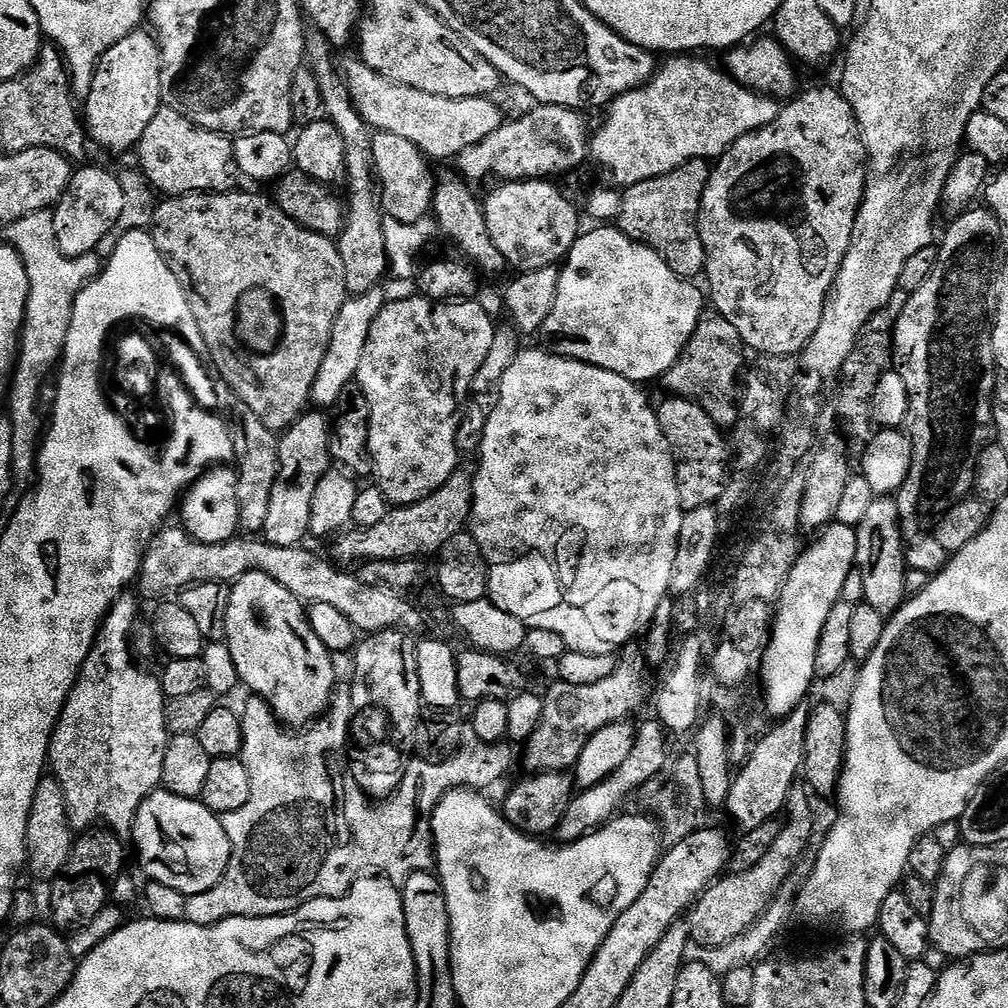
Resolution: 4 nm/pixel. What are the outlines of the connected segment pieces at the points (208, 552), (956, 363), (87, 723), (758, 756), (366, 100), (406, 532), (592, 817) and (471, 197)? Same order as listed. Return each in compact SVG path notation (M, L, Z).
M161 527L151 537L153 540L147 541L140 557L138 585L140 584L141 590L148 596L168 598L183 589L191 588L194 584L205 584L206 582L224 584L225 582L234 582L246 572L261 572L266 574L266 578L274 578L274 582L278 582L278 586L290 590L290 594L294 594L305 605L327 602L329 606L336 607L341 614L346 614L346 618L350 618L350 622L360 634L385 632L387 628L398 628L409 634L416 634L416 631L424 624L419 610L407 600L409 599L407 595L394 590L364 585L356 574L337 566L331 559L328 561L323 560L320 556L315 556L310 549L304 548L305 546L274 546L263 538L244 538L248 540L233 538L221 544L207 544L206 542L198 542L190 533L184 531L183 527L167 527Z
M981 206L962 213L945 230L944 241L941 244L939 241L930 278L926 278L926 282L922 282L922 286L905 299L908 301L896 316L896 325L890 328L894 368L906 384L908 395L906 435L912 454L904 484L894 496L901 521L931 521L932 508L928 504L947 506L955 504L965 495L964 471L967 468L969 471L974 456L972 443L984 427L988 428L993 423L992 399L998 369L992 349L990 313L994 308L994 261L998 256L999 239L1000 223L991 208Z
M123 594L112 603L112 609L101 619L100 631L92 643L88 657L64 709L56 719L56 728L48 742L48 764L51 775L60 783L66 802L68 824L74 830L92 830L103 826L124 838L132 831L132 823L140 803L162 784L162 762L166 758L170 733L164 724L166 697L155 675L132 664L132 633L137 627L136 600Z
M795 708L789 716L777 719L776 724L760 741L751 745L748 758L739 765L740 772L731 777L726 811L741 824L741 829L757 828L767 820L776 820L785 811L788 794L804 767L806 722L809 709Z
M359 58L346 61L344 68L342 64L342 79L348 85L348 94L358 110L358 114L362 114L369 129L399 134L408 142L414 142L414 146L418 146L425 156L433 161L448 159L451 161L459 156L462 150L466 150L466 146L474 146L478 142L482 142L482 138L486 138L486 134L494 134L494 130L498 130L502 123L500 108L495 104L495 99L487 96L442 98L438 94L426 94L422 90L414 90L410 86L399 84L374 70L370 70L370 66L366 66Z
M457 470L441 488L434 490L434 494L413 504L393 507L380 522L374 522L374 526L353 527L337 535L335 563L352 566L365 560L415 560L423 558L422 556L435 557L441 546L450 542L450 538L458 535L469 523L472 510L472 478L471 471Z
M649 718L644 725L641 726L640 724L635 729L635 734L636 737L633 740L630 754L613 773L610 773L604 781L600 781L584 791L577 791L573 795L566 807L566 812L562 815L559 826L554 831L555 839L559 843L571 844L572 841L580 840L583 836L588 836L591 832L596 832L605 824L615 820L618 813L623 809L620 807L623 806L624 799L631 792L636 792L643 784L650 783L663 768L665 771L670 757L668 758L669 737L666 735L664 725L655 718Z
M459 174L452 176L440 176L436 181L436 193L432 199L431 215L434 217L439 235L453 240L460 247L459 255L467 263L475 266L481 273L500 272L508 268L506 258L494 246L494 238L486 230L486 218L484 217L483 203L472 193L473 185Z

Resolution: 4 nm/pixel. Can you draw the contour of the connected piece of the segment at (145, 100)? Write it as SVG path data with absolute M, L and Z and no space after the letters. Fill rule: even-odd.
M151 31L132 32L100 56L92 75L90 94L83 104L82 120L95 147L97 144L108 152L128 152L139 145L142 134L146 134L146 126L150 126L162 106L160 58Z

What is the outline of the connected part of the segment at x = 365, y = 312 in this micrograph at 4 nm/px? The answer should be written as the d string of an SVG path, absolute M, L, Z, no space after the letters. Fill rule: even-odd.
M375 286L360 296L349 295L342 310L338 310L338 318L334 318L329 348L326 350L326 356L322 359L321 368L312 386L310 400L317 409L331 409L332 405L338 402L338 394L342 394L345 386L355 381L358 362L362 360L362 350L366 348L370 326L374 326L374 318L378 318L386 303L382 289L383 287Z

